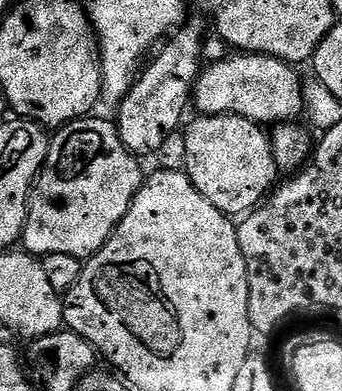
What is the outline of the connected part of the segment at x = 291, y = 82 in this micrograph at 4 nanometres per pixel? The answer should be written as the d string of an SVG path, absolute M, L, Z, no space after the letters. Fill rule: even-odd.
M242 52L232 53L232 58L223 58L206 67L200 73L199 79L195 81L195 93L193 95L193 106L200 115L205 114L236 114L247 118L251 122L260 124L291 124L295 118L304 113L303 108L303 84L304 79L294 65L289 62L282 62L268 54L244 54Z

